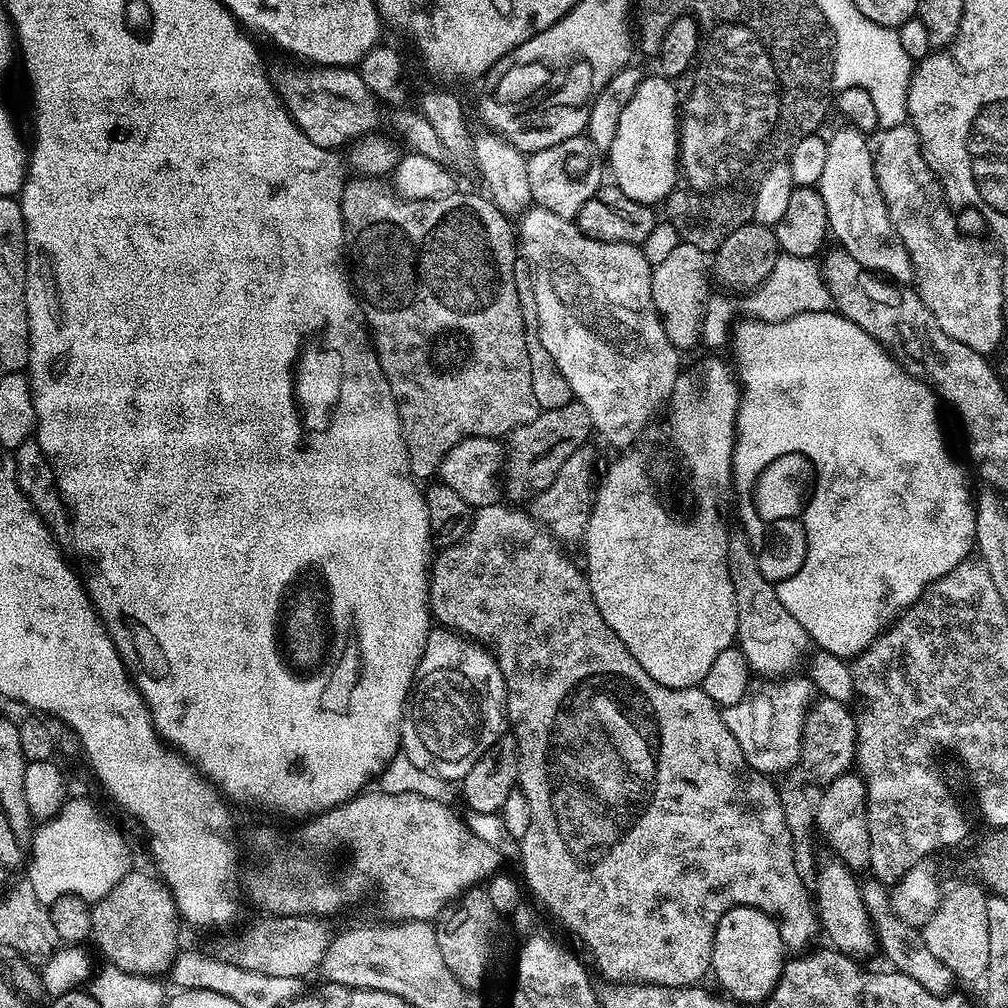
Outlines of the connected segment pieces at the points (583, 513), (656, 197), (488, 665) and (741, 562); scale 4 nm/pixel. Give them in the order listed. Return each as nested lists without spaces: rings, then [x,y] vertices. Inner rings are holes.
[[[589,442],[578,446],[578,450],[574,450],[574,454],[570,454],[570,458],[566,458],[562,470],[558,470],[554,482],[550,482],[550,486],[546,486],[546,490],[536,493],[530,500],[531,516],[535,520],[539,520],[564,546],[579,545],[588,529],[588,516],[592,513],[594,485],[598,480],[594,444]]]
[[[645,75],[622,110],[614,142],[606,152],[611,179],[634,202],[659,205],[659,200],[673,195],[676,180],[678,184],[678,100],[676,104],[676,88],[672,84],[675,83],[667,76]]]
[[[429,631],[424,653],[418,662],[415,674],[412,675],[412,691],[406,701],[404,717],[400,720],[400,748],[402,749],[402,755],[410,758],[410,762],[414,762],[414,766],[418,766],[421,770],[434,774],[440,780],[445,782],[451,782],[451,780],[456,780],[456,782],[463,781],[465,774],[470,770],[470,766],[474,766],[474,762],[478,762],[478,758],[482,758],[482,754],[486,754],[486,750],[490,750],[494,746],[494,742],[505,735],[506,713],[504,711],[504,693],[504,679],[500,673],[500,668],[496,664],[495,657],[490,652],[472,643],[470,640],[455,634],[453,631]]]
[[[733,535],[728,541],[728,569],[738,606],[738,647],[748,667],[757,677],[768,676],[764,678],[788,678],[799,673],[800,663],[810,649],[806,630],[802,630],[794,614],[778,602],[775,583],[758,566],[751,543],[743,535]]]

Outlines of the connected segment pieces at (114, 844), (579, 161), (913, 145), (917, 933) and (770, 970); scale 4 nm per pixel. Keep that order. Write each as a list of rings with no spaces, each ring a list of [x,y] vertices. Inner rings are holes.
[[[75,796],[69,797],[60,808],[57,815],[52,816],[51,819],[43,821],[34,831],[33,836],[30,841],[30,847],[28,851],[28,861],[26,864],[26,878],[32,882],[32,887],[34,887],[34,892],[36,896],[45,906],[51,906],[55,901],[64,896],[76,896],[83,899],[87,904],[93,904],[105,897],[106,894],[114,888],[125,877],[127,872],[131,871],[132,864],[130,864],[130,852],[122,840],[121,836],[108,826],[104,826],[97,818],[93,806],[86,800],[82,798],[75,798]]]
[[[584,134],[566,138],[566,142],[558,142],[558,146],[531,153],[528,156],[528,169],[533,201],[570,221],[575,221],[582,206],[586,206],[588,199],[596,194],[606,180],[606,164],[602,152]]]
[[[905,122],[893,128],[885,128],[879,136],[880,141],[877,144],[875,141],[874,144],[878,186],[888,207],[890,222],[894,222],[894,230],[898,230],[912,259],[916,292],[926,302],[934,318],[938,318],[938,326],[942,326],[942,330],[946,330],[946,334],[950,334],[954,342],[962,342],[962,346],[970,346],[970,350],[992,354],[1004,336],[1006,293],[1002,290],[1002,278],[1006,274],[1006,268],[1000,261],[1001,253],[995,247],[987,248],[982,241],[960,232],[960,224],[952,213],[953,205],[944,197],[944,189],[930,170],[924,152],[920,148],[920,135],[916,133],[911,123]]]
[[[865,879],[860,886],[862,902],[866,906],[866,914],[872,923],[872,931],[876,933],[876,943],[879,951],[884,951],[884,956],[889,960],[891,967],[895,971],[906,974],[906,978],[914,978],[918,986],[926,986],[939,996],[953,991],[957,983],[956,975],[946,966],[946,962],[940,961],[938,957],[926,946],[926,938],[921,929],[910,926],[910,922],[902,922],[892,905],[892,894],[889,885],[884,884],[878,879]]]
[[[738,906],[722,914],[714,934],[710,972],[734,1000],[748,1004],[767,1001],[786,963],[786,949],[776,921],[760,908]],[[785,955],[785,956],[784,956]]]

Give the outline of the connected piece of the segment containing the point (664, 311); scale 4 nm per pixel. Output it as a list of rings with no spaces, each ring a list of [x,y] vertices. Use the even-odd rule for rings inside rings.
[[[688,240],[679,242],[668,257],[653,267],[651,298],[667,337],[678,350],[685,350],[684,348],[699,343],[701,324],[711,293],[708,284],[710,285],[710,272],[707,255]]]

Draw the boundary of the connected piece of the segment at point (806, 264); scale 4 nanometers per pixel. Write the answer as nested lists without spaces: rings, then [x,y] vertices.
[[[781,255],[770,270],[770,278],[762,282],[755,292],[745,295],[740,308],[746,317],[761,324],[782,323],[807,312],[826,312],[833,307],[832,295],[824,280],[824,269],[816,258],[798,258]]]

